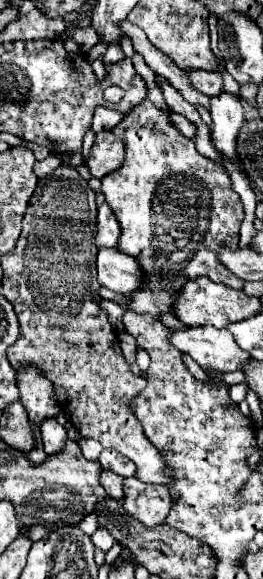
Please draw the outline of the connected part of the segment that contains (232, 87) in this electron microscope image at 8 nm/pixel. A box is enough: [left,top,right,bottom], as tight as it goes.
[217,59,240,96]

